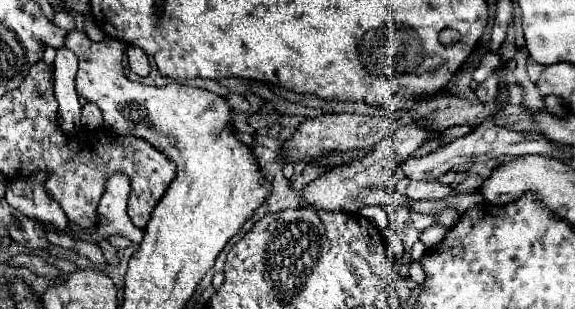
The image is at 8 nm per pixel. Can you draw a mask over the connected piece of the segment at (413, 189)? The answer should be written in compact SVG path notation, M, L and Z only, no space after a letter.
M402 178L394 188L396 188L396 192L400 192L412 200L442 200L442 198L456 194L450 184L418 182L418 180L410 180L410 178Z

